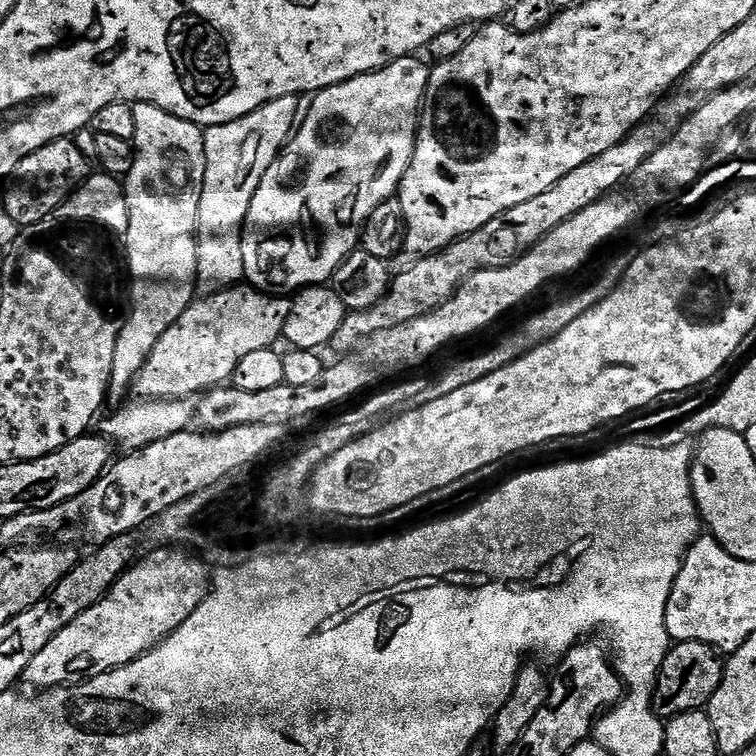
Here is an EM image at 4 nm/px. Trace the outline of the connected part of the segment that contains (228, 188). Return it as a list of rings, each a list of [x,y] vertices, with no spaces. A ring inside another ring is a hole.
[[[297,97],[274,98],[234,122],[204,129],[206,178],[196,223],[196,291],[200,296],[213,296],[216,292],[237,287],[244,280],[242,238],[246,214],[254,190],[258,190],[258,182],[262,182],[262,174],[270,170],[293,135],[296,111]]]

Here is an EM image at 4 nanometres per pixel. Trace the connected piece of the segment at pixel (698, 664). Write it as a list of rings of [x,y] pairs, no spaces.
[[[676,642],[671,645],[666,658],[660,667],[656,679],[656,693],[652,707],[657,716],[671,718],[687,712],[698,712],[707,709],[714,690],[722,682],[724,660],[721,653],[702,642]]]

